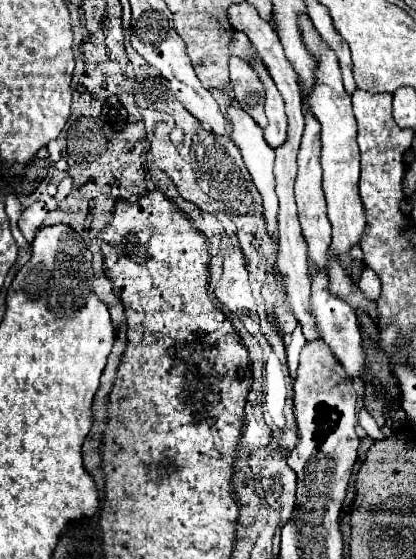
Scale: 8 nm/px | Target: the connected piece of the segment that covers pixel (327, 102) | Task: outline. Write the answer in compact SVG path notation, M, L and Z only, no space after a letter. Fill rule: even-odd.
M301 17L301 31L305 33L305 43L319 59L317 85L309 95L311 113L321 123L321 167L323 167L323 193L327 199L327 215L333 225L333 241L329 245L329 259L341 259L359 245L361 235L367 225L365 205L359 195L359 147L357 147L357 121L351 111L351 97L345 93L341 83L341 71L337 57L323 43L313 23L307 17Z

